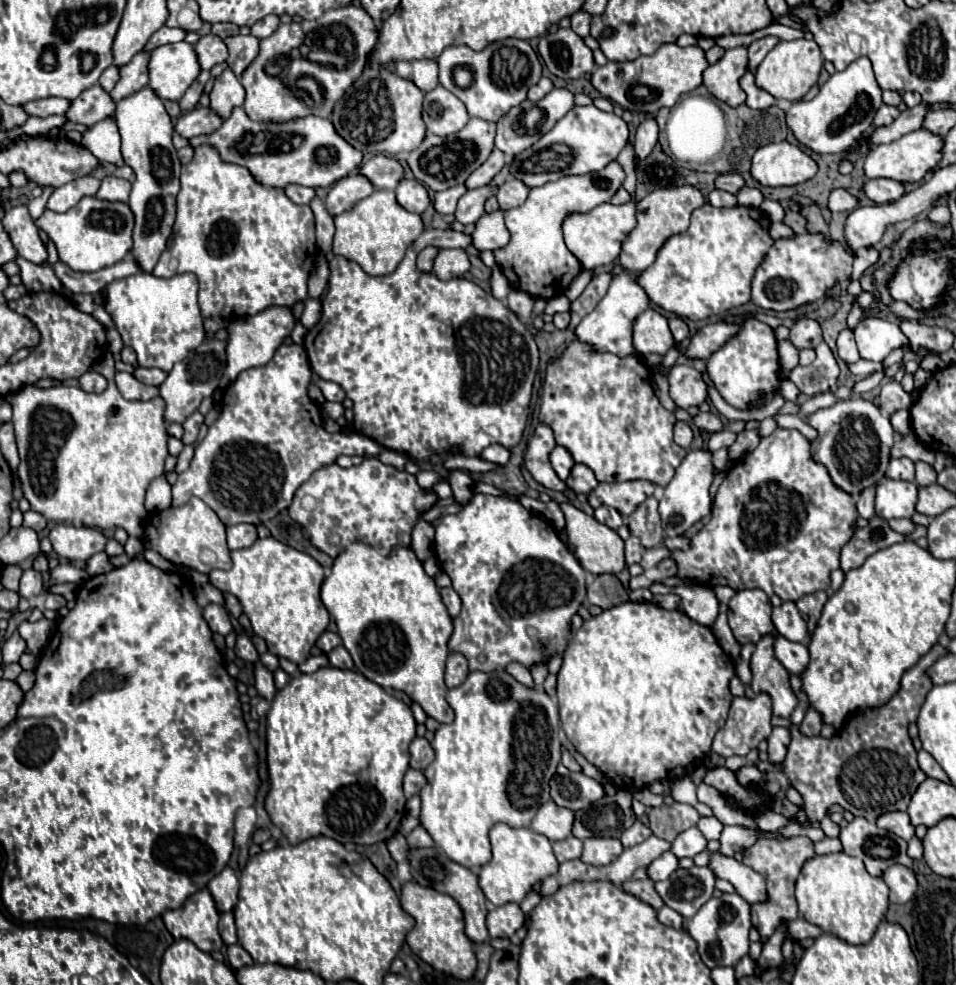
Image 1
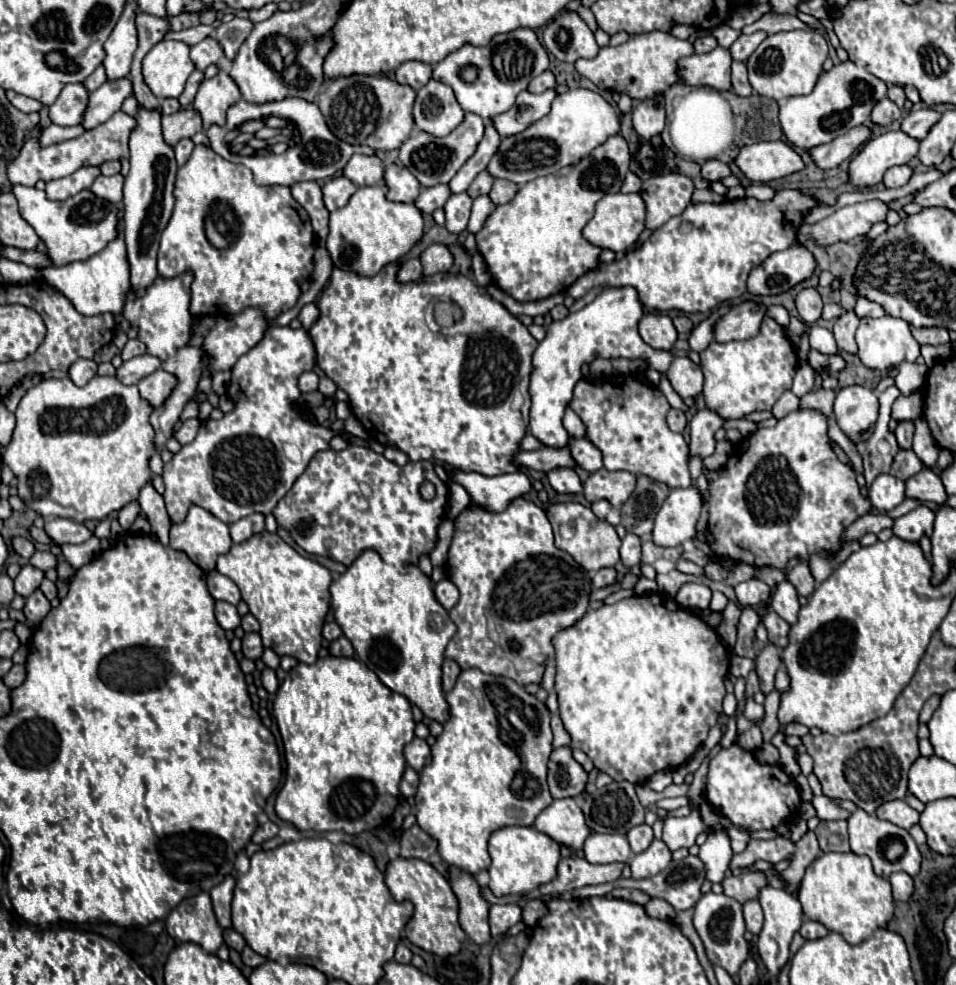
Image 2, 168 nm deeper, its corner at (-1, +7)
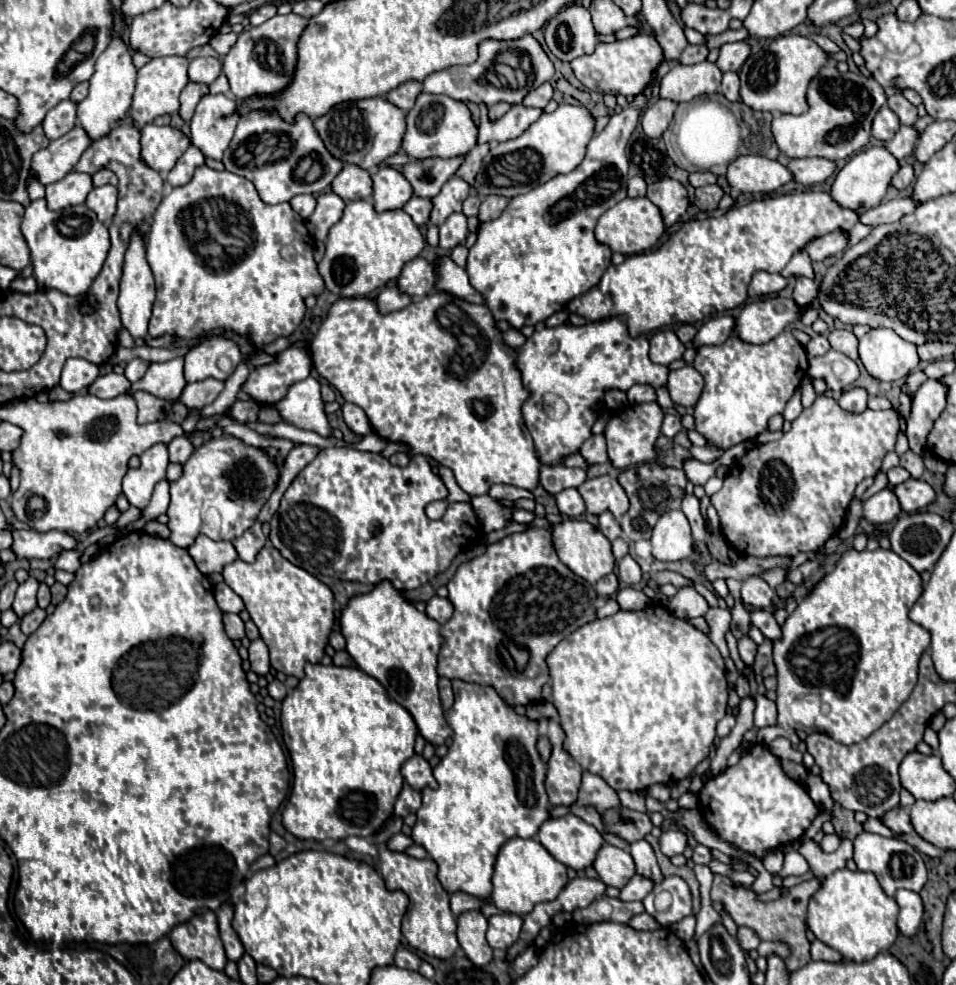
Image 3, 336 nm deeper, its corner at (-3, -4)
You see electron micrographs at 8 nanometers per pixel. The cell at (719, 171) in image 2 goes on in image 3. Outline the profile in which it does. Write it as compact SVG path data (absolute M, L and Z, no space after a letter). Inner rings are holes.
M698 171L690 175L690 185L692 187L704 187L704 185L712 185L716 183L716 175L710 171Z

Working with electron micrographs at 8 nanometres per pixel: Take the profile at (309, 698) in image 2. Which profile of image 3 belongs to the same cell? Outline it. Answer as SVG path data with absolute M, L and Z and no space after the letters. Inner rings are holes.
M308 663L304 679L282 701L280 723L294 771L292 793L282 811L282 825L298 839L316 841L324 841L326 837L340 841L348 835L368 837L380 831L384 821L394 813L394 803L404 783L400 767L414 755L418 729L412 715L390 699L376 679L360 669Z

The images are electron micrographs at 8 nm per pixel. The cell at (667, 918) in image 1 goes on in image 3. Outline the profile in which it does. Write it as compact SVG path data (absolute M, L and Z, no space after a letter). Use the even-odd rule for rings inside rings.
M640 913L640 915L634 915L630 921L628 921L630 927L636 927L638 931L654 931L654 929L660 929L662 925L648 913Z

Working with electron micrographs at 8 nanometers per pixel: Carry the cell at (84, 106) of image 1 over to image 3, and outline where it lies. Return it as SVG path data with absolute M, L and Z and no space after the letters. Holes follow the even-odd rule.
M72 99L58 103L54 109L48 111L48 115L42 121L46 137L60 139L68 131L72 131L72 127L76 127L76 117L78 117L78 105Z

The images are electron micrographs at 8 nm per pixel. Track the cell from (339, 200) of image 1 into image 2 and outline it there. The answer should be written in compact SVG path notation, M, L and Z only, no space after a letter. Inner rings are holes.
M342 174L330 178L324 186L322 186L322 194L324 194L324 206L328 208L328 212L334 212L338 208L344 208L348 198L358 190L356 184L352 184L348 178L344 178Z

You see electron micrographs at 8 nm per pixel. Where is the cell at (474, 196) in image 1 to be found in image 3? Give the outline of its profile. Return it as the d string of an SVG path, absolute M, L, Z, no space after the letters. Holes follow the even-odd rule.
M452 213L442 225L440 225L440 247L442 249L454 249L456 245L462 245L468 235L468 219L464 213Z

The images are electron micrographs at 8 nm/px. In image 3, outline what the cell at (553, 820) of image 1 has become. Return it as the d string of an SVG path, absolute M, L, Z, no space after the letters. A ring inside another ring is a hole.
M568 813L558 819L548 819L540 831L538 841L566 867L574 871L592 865L598 849L602 847L602 835L580 817Z

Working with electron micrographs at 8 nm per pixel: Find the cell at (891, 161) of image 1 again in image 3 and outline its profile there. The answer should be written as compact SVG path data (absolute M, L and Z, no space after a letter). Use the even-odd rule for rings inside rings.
M876 145L870 149L862 149L860 153L856 153L836 175L834 183L832 183L832 199L836 199L836 203L840 203L842 207L848 209L872 209L878 207L882 197L888 191L890 179L894 177L894 173L900 169L898 159L884 147L884 145Z

